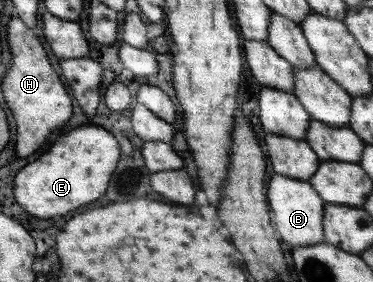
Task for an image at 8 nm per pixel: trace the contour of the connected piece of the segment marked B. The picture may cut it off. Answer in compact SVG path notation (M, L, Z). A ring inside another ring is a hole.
M274 174L268 184L268 201L273 213L273 224L277 234L288 247L313 246L324 242L323 218L324 201L311 184L304 180L293 180Z

